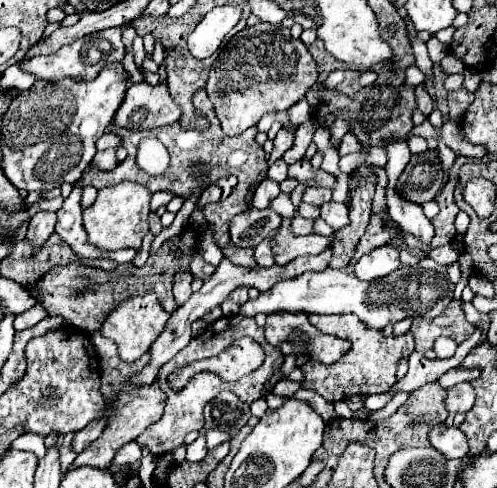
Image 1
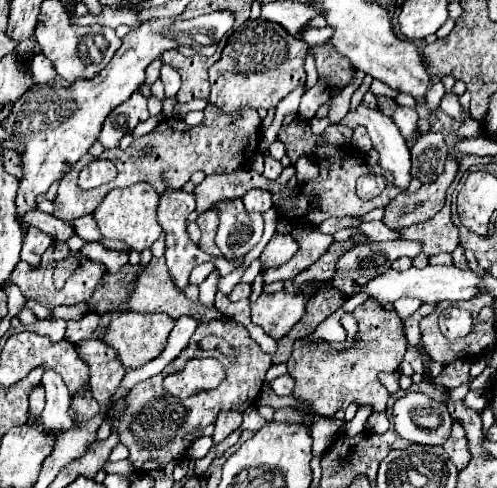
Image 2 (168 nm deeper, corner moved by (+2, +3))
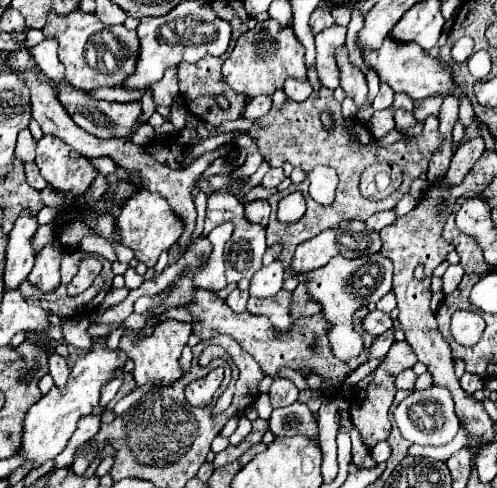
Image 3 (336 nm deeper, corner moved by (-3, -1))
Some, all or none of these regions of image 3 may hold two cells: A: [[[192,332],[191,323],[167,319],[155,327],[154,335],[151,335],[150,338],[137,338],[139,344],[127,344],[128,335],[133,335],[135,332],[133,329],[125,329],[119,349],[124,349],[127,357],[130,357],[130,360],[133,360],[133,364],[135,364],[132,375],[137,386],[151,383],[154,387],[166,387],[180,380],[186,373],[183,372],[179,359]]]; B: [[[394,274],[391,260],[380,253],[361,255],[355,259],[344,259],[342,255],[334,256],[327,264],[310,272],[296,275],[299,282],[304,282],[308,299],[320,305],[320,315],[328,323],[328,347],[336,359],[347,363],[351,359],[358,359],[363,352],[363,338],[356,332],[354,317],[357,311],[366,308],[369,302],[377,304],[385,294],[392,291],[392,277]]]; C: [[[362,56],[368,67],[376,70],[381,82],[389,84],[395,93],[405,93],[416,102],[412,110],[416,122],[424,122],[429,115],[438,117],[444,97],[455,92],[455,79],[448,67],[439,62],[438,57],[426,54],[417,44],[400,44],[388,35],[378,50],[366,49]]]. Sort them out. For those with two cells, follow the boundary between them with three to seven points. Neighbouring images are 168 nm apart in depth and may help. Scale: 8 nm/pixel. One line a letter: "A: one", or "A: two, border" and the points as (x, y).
A: one
B: one
C: two, border (443, 97), (428, 96), (416, 102)

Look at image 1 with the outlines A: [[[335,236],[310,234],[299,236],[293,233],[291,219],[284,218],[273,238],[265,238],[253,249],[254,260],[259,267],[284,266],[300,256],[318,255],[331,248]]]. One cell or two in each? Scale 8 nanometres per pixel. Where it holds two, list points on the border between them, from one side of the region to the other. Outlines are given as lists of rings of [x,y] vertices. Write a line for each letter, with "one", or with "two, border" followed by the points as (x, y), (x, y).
A: two, border (271, 238), (270, 246), (273, 249), (275, 263)

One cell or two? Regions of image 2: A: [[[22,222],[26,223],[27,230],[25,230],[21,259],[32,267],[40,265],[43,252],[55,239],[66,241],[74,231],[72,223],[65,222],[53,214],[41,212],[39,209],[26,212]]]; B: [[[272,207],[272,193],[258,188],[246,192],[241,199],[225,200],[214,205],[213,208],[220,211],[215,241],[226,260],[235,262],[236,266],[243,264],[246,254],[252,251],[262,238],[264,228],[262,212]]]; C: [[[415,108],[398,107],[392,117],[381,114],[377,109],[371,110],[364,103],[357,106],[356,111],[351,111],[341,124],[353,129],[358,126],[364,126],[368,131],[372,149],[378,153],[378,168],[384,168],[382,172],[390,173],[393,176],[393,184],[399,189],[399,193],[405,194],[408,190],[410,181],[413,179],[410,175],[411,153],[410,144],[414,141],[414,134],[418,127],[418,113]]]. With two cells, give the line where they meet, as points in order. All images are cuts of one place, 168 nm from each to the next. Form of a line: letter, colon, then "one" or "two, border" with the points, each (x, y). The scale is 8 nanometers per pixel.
A: two, border (27, 226), (34, 225), (46, 231), (54, 239)
B: two, border (241, 199), (241, 202), (248, 211), (261, 212)
C: two, border (392, 117), (392, 121), (409, 144)

